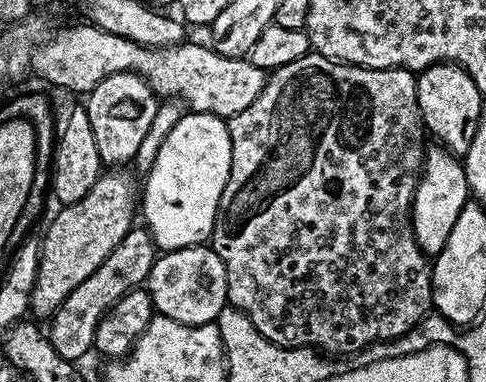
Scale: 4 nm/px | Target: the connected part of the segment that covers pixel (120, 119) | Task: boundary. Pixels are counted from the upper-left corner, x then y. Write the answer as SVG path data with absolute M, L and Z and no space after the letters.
M117 72L113 76L105 76L101 84L97 84L86 95L85 109L89 116L89 128L93 128L93 140L97 144L97 156L100 163L107 168L123 168L123 165L134 163L137 148L141 148L141 140L145 140L145 132L149 132L149 124L153 124L153 116L157 116L160 99L151 91L151 85L139 74Z

